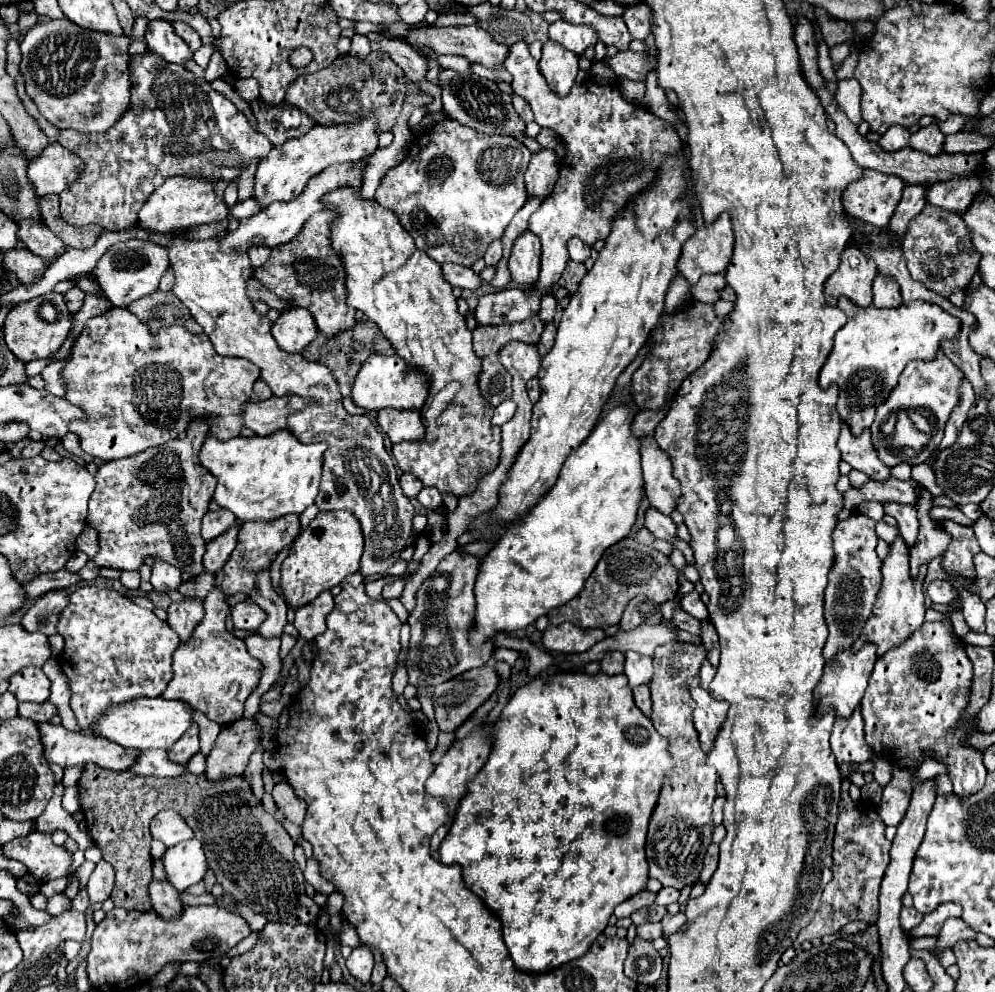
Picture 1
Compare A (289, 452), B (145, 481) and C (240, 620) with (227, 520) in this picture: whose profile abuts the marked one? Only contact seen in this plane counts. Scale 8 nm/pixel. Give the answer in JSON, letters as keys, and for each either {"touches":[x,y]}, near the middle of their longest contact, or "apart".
{"A":{"touches":[231,512]},"B":{"touches":[201,527]},"C":"apart"}

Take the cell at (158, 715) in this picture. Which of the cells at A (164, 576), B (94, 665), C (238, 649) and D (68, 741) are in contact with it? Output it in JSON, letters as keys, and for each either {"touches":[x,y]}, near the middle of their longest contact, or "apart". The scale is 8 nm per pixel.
{"A":"apart","B":{"touches":[120,704]},"C":{"touches":[178,699]},"D":{"touches":[114,741]}}

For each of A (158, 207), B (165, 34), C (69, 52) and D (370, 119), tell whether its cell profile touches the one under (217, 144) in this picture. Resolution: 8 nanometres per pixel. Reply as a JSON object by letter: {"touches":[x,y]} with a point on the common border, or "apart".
{"A":{"touches":[165,181]},"B":{"touches":[164,58]},"C":{"touches":[119,117]},"D":{"touches":[267,155]}}

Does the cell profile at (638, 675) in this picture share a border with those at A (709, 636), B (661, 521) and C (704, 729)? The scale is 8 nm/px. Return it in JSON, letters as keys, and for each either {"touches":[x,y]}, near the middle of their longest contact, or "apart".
{"A":"apart","B":"apart","C":"apart"}

